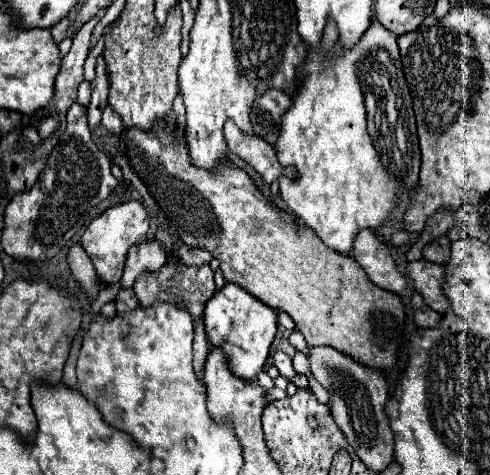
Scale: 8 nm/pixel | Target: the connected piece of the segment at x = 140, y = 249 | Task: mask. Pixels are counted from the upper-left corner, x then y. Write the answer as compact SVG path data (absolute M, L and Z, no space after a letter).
M145 240L141 244L133 244L129 248L125 272L121 278L121 286L129 288L133 286L135 278L141 272L157 272L167 262L167 252L161 242L157 240Z

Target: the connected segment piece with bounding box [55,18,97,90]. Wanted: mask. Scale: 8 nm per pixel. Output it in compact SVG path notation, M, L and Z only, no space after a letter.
M97 18L89 20L87 24L83 24L83 28L73 38L71 50L61 60L61 70L57 74L55 88L75 88L77 90L77 86L83 82L83 62L89 54L91 32L93 32L95 24L97 24Z

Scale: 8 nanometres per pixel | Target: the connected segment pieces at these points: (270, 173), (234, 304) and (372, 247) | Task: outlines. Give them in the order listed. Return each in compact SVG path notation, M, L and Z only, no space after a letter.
M233 120L225 122L225 140L231 152L235 152L239 158L249 162L267 184L277 180L281 176L281 164L277 162L275 150L271 144L261 140L259 136L247 136L243 134Z
M227 282L219 292L205 302L205 330L211 346L219 346L229 356L233 374L243 380L255 380L269 356L269 346L277 332L277 310L259 302L237 284Z
M365 228L357 232L351 256L365 270L369 280L377 284L379 288L395 292L395 294L405 290L405 278L397 270L395 260L389 254L389 246L379 242L373 230Z

